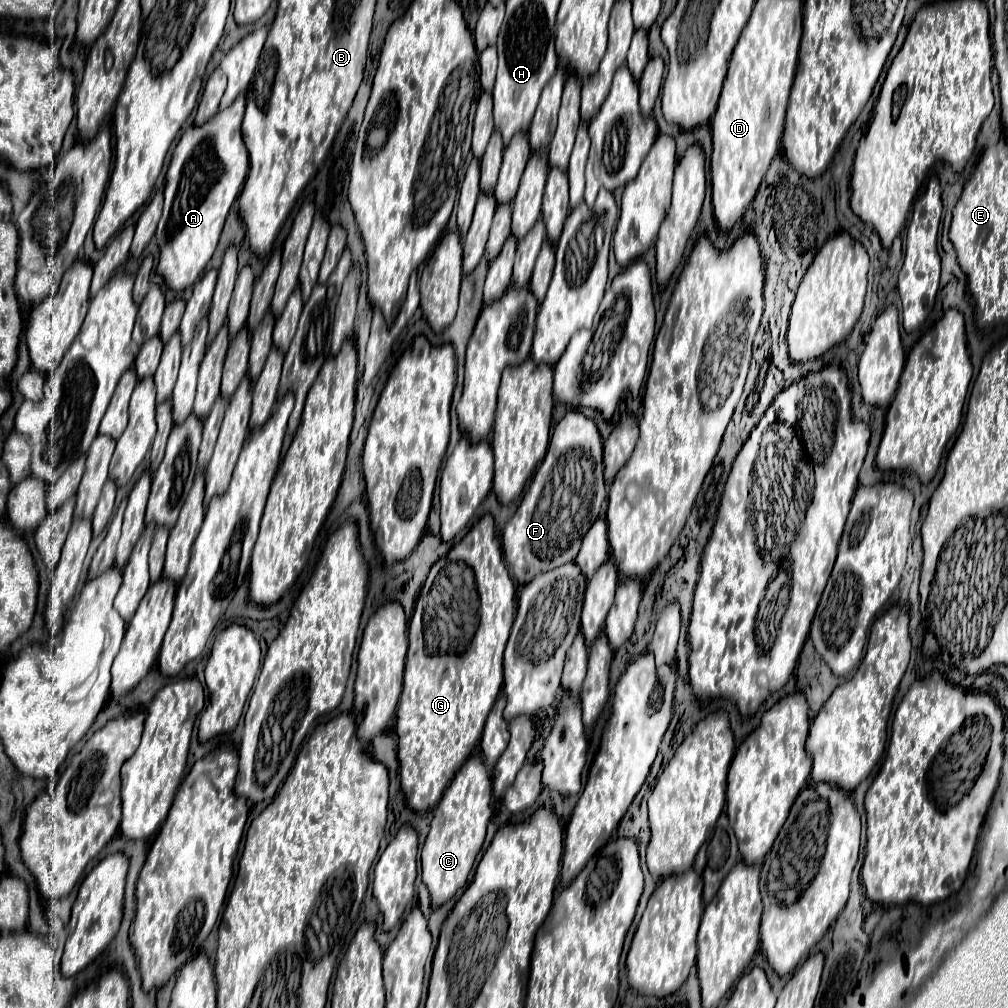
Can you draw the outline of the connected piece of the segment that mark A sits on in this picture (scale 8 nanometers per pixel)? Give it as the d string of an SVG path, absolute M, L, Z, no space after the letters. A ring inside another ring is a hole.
M239 95L231 107L225 111L219 111L213 119L209 119L201 127L189 127L171 157L171 165L167 169L167 183L165 183L165 207L163 215L155 233L157 245L159 245L159 263L157 263L157 275L161 275L167 285L173 291L185 291L191 287L199 275L203 273L205 265L215 253L215 247L219 243L219 235L225 223L225 217L241 191L241 185L245 181L247 169L249 169L249 153L241 137L241 121L245 111L245 95Z

